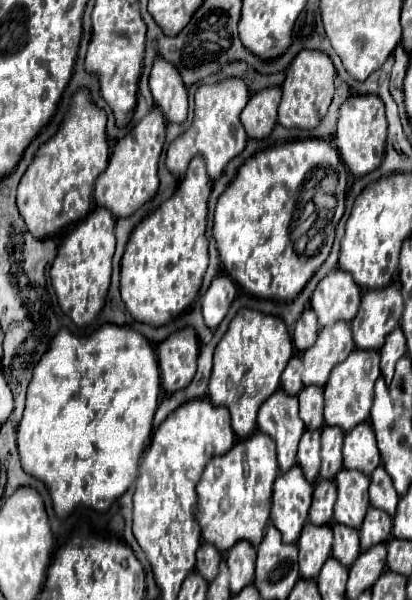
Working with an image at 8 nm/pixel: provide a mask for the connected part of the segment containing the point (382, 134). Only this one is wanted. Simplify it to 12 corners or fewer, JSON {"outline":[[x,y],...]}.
{"outline":[[377,95],[341,105],[335,145],[355,177],[381,165],[387,119]]}

